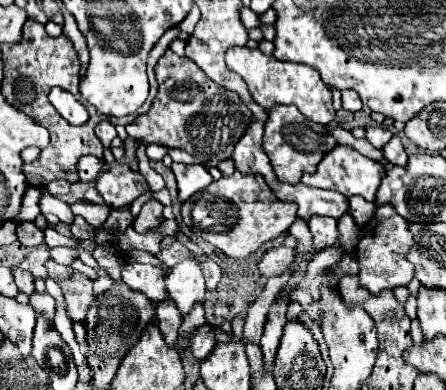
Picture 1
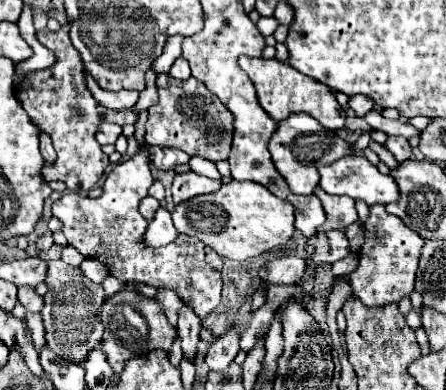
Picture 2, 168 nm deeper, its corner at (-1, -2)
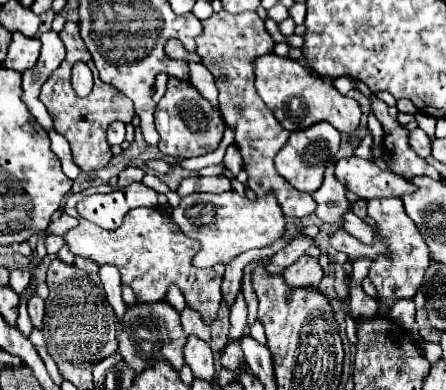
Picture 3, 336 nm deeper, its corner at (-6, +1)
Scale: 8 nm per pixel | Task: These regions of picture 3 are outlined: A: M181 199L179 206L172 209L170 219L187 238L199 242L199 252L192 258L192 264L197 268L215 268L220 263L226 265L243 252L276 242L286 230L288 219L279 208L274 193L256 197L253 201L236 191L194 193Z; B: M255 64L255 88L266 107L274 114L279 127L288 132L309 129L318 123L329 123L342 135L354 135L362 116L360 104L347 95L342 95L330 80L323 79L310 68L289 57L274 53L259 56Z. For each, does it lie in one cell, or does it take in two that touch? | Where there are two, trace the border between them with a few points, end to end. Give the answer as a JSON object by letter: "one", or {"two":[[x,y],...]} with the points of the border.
{"A":"one","B":"one"}

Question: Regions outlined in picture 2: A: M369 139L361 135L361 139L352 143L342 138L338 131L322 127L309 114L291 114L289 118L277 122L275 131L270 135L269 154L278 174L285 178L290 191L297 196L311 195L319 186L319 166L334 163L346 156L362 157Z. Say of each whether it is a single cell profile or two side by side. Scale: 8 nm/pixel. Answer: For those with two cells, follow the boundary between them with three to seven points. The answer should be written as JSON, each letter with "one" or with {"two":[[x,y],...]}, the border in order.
{"A":"one"}

